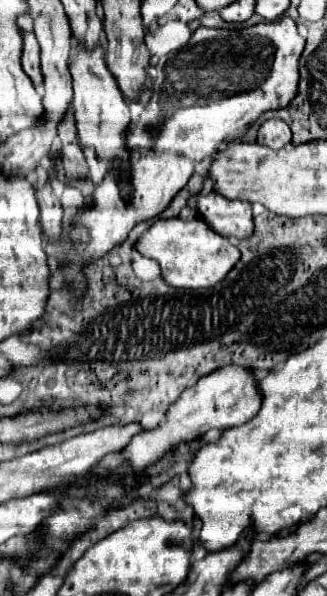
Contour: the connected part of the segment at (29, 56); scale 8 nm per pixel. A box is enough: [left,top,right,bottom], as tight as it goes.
[22,32,42,86]

